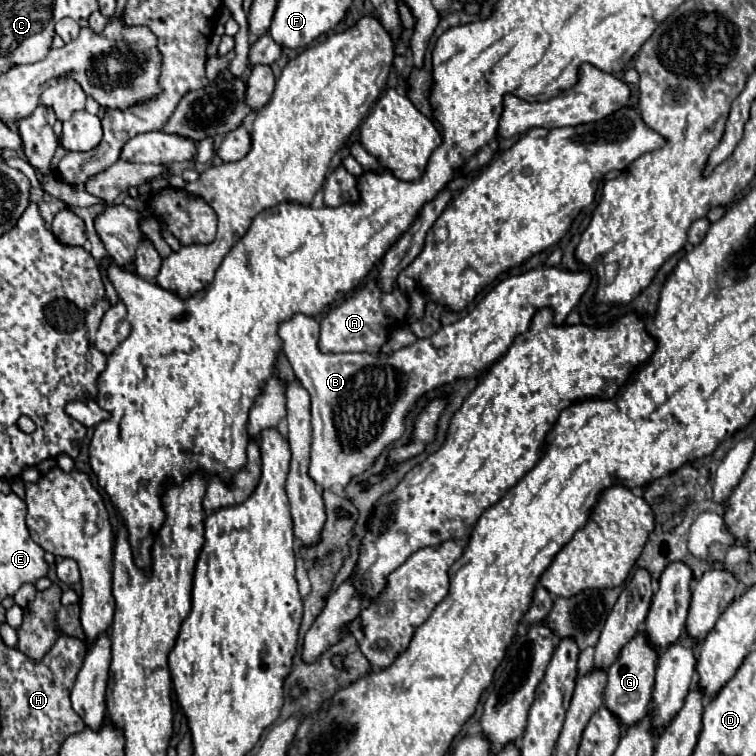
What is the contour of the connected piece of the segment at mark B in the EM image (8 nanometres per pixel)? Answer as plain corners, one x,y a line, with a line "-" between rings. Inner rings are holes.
541,265
521,275
509,275
485,293
477,307
463,319
387,355
323,353
317,347
319,323
313,317
299,313
281,323
279,337
283,339
283,353
299,383
311,395
313,441
309,477
321,489
329,489
335,483
345,487
351,477
369,469
379,453
403,435
403,419
423,393
459,377
481,375
483,369
509,349
519,333
527,331
531,317
543,307
551,307
557,325
561,325
589,285
589,271
571,271
565,267

